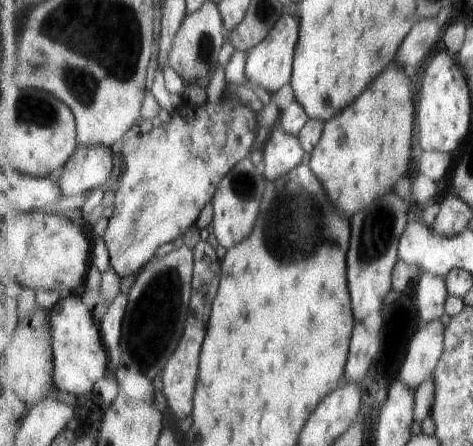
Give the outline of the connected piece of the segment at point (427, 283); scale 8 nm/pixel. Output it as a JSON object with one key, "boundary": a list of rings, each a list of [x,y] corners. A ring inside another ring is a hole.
{"boundary":[[[424,272],[418,282],[418,300],[424,322],[441,320],[446,310],[447,299],[450,297],[447,279]]]}

